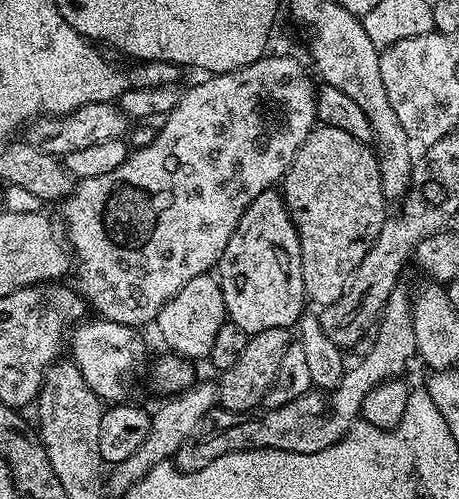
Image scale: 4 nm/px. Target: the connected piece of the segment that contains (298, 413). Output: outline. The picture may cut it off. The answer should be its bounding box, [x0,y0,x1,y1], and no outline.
[175,290,417,472]

